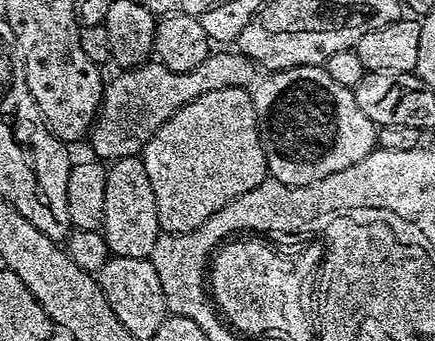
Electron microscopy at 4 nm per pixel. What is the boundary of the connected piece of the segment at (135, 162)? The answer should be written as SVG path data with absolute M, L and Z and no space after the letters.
M140 155L124 156L108 165L106 197L103 198L103 222L101 228L105 244L114 256L150 259L153 247L161 232L155 210L155 194L151 190L151 178L143 166Z

